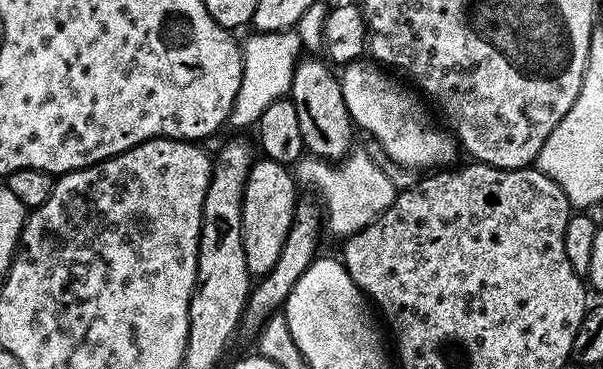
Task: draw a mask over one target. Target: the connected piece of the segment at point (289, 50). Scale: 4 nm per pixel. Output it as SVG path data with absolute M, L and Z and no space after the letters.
M296 31L252 33L242 44L242 76L234 110L228 123L237 128L256 125L270 102L282 99L290 93L292 72L298 64L303 47Z

